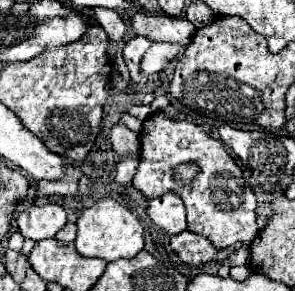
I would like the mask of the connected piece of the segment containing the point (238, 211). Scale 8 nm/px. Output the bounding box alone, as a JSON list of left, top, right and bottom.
[132,112,258,248]

